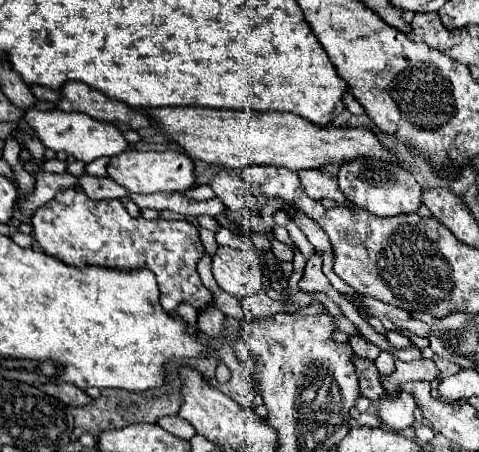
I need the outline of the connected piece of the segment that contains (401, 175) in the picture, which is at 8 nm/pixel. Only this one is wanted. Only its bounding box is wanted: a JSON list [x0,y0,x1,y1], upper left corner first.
[337,159,421,217]

